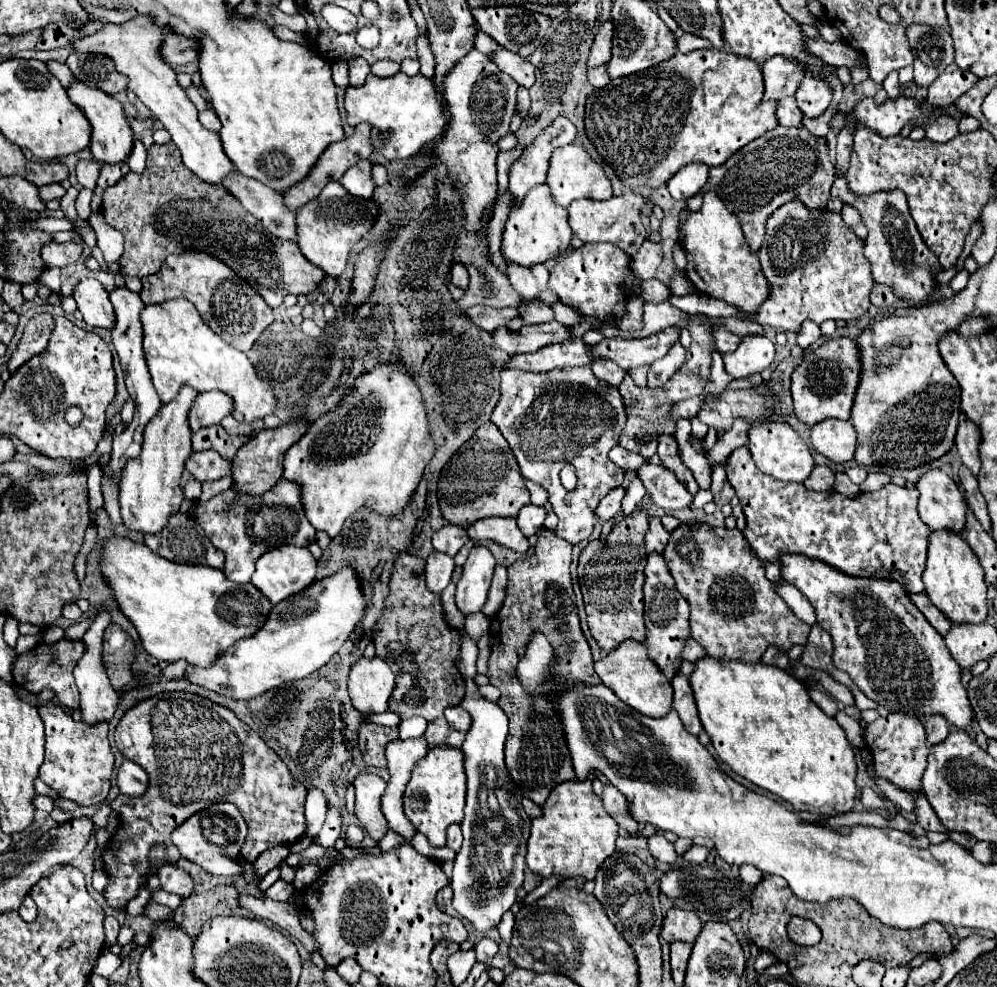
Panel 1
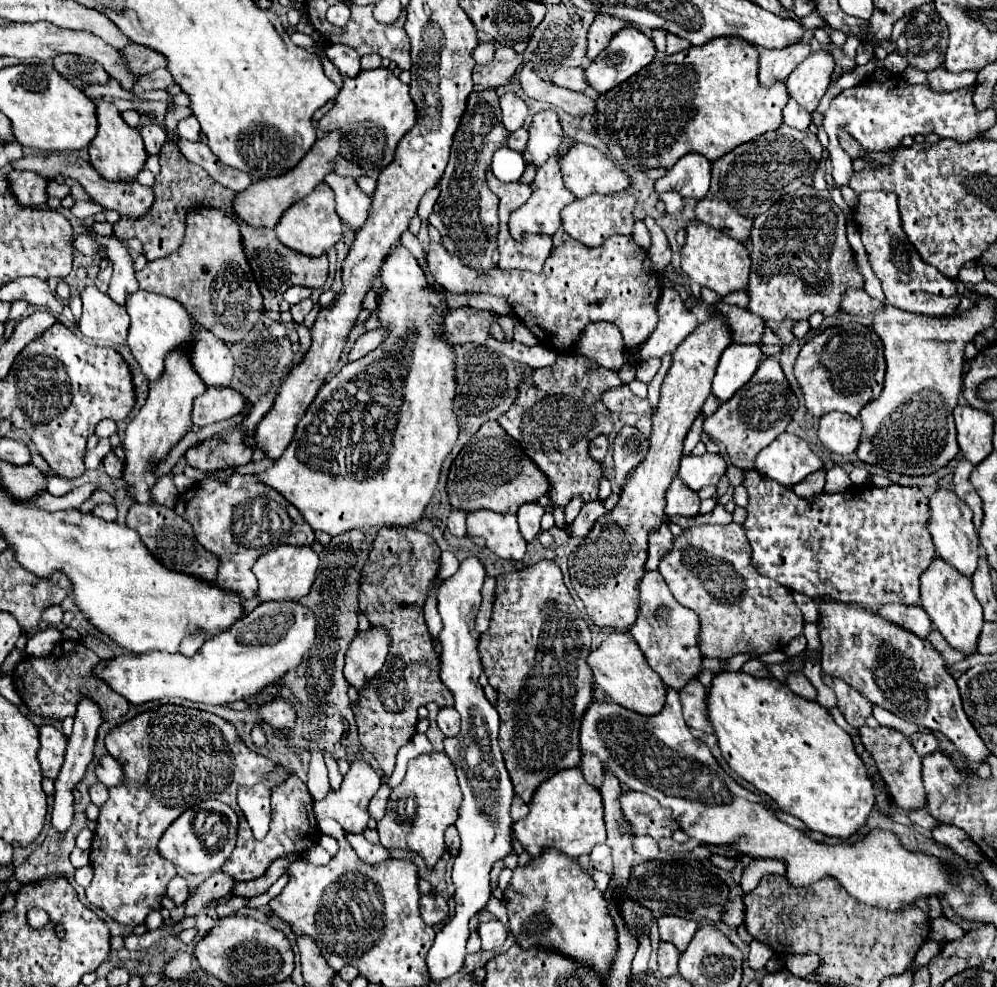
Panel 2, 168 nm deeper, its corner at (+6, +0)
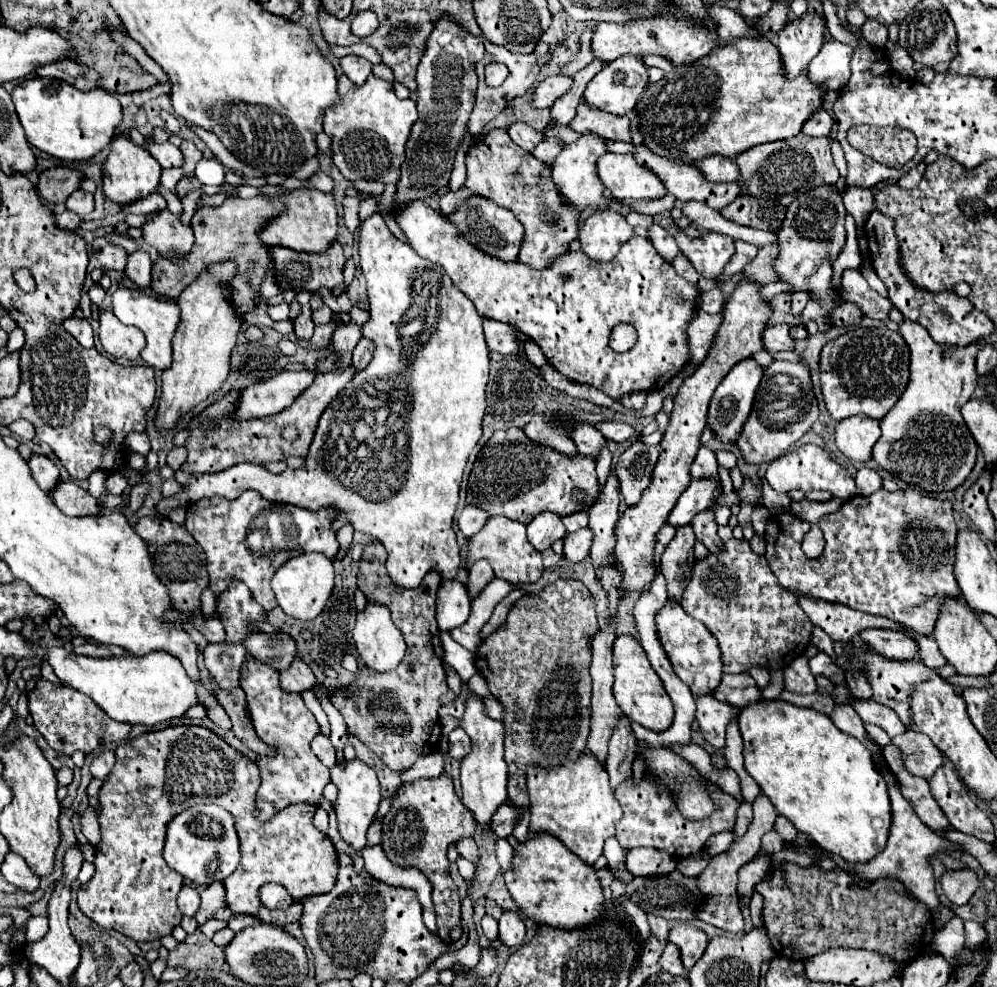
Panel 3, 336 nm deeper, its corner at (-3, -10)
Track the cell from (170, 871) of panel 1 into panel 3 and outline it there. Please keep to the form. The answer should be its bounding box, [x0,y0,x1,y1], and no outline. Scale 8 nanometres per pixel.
[178,887,200,917]

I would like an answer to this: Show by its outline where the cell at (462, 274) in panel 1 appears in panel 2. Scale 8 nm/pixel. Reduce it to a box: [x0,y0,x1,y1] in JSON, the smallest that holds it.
[464,293,512,315]

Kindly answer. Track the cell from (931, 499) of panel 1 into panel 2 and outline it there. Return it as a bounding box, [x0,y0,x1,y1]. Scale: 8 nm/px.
[929,487,979,577]

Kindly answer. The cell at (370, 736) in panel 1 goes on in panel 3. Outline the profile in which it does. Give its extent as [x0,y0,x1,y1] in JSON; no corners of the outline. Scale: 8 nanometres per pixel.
[332,539,446,771]

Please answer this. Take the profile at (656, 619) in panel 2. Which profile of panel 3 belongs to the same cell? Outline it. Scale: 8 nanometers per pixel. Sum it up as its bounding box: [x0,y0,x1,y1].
[656,599,722,697]

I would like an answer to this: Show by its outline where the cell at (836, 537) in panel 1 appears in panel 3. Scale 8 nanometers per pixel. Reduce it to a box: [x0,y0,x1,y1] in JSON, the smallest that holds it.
[766,489,960,635]

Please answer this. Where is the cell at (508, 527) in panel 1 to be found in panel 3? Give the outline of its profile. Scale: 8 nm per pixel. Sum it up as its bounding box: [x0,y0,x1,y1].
[468,515,544,583]

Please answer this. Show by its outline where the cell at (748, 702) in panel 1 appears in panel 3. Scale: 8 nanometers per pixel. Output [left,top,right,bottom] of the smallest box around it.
[738,699,890,863]

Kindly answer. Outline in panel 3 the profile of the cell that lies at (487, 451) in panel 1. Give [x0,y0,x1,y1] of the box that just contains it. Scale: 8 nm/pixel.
[466,427,598,525]

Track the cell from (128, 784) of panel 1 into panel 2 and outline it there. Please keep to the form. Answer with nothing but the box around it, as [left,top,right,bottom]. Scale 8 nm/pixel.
[95,755,123,787]

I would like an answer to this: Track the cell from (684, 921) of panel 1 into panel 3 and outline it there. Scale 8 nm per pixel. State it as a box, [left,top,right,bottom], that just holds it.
[668,923,708,969]

